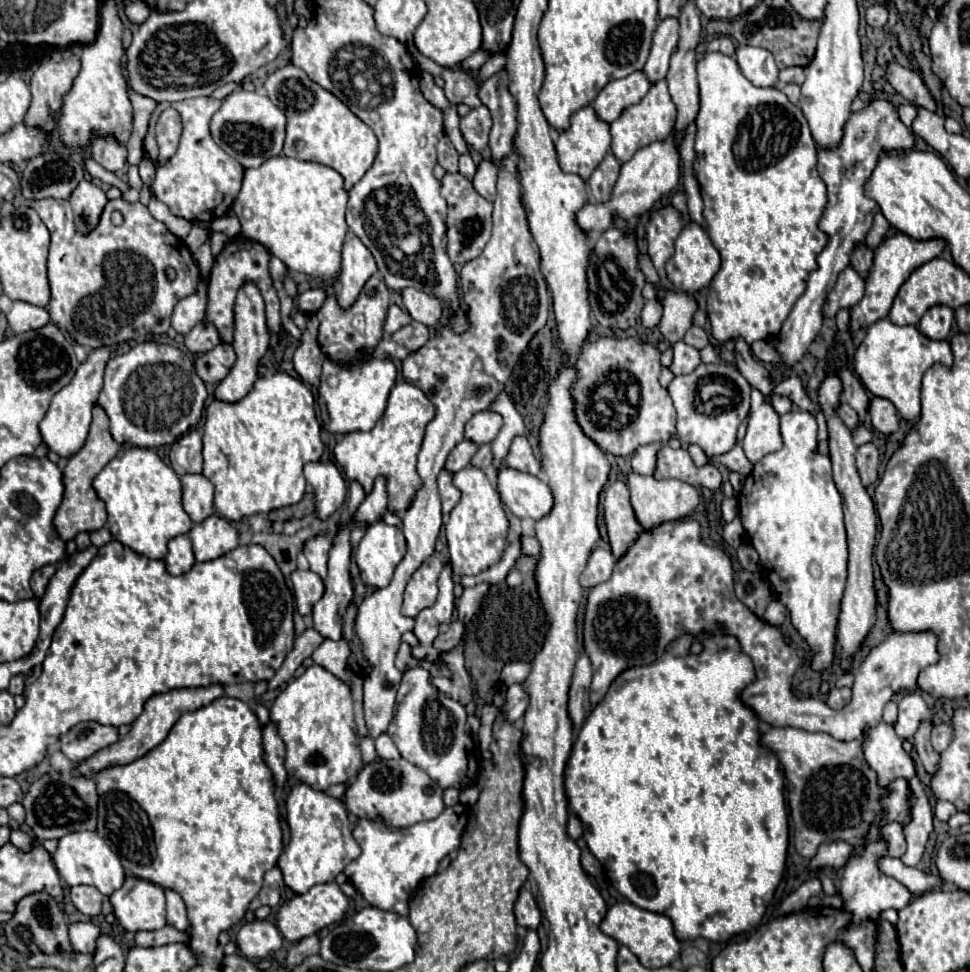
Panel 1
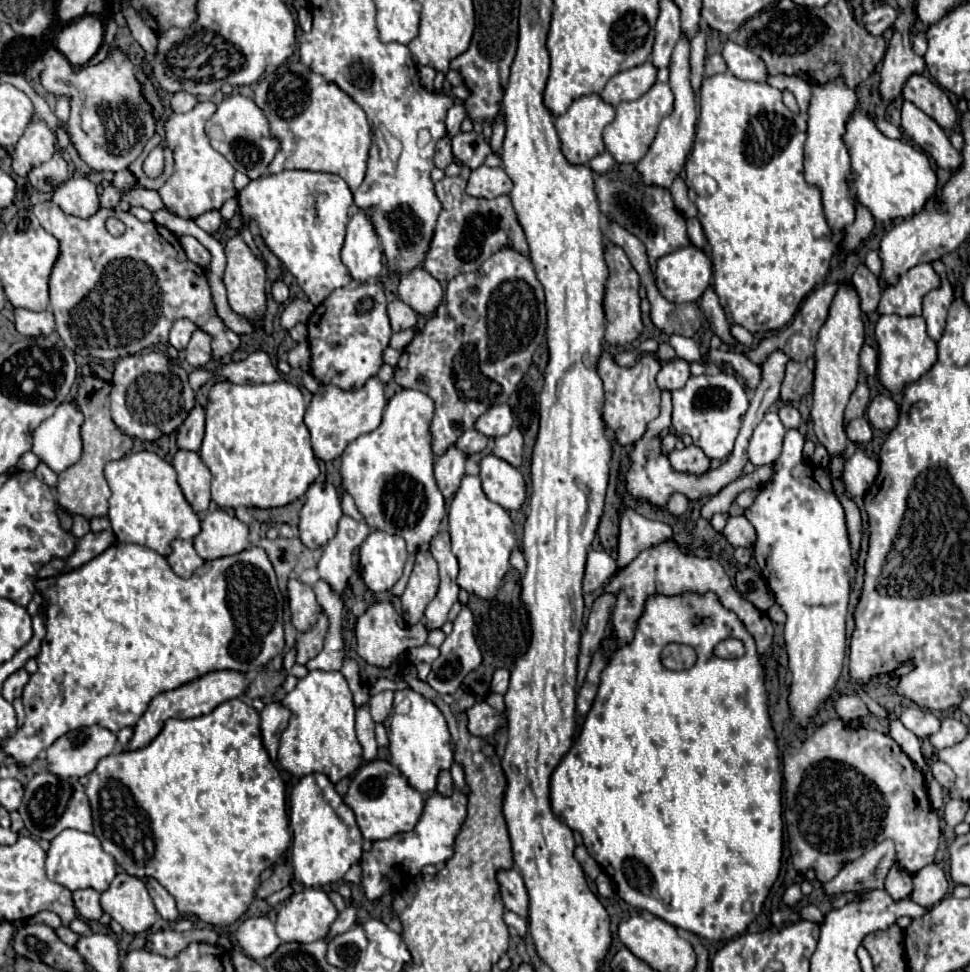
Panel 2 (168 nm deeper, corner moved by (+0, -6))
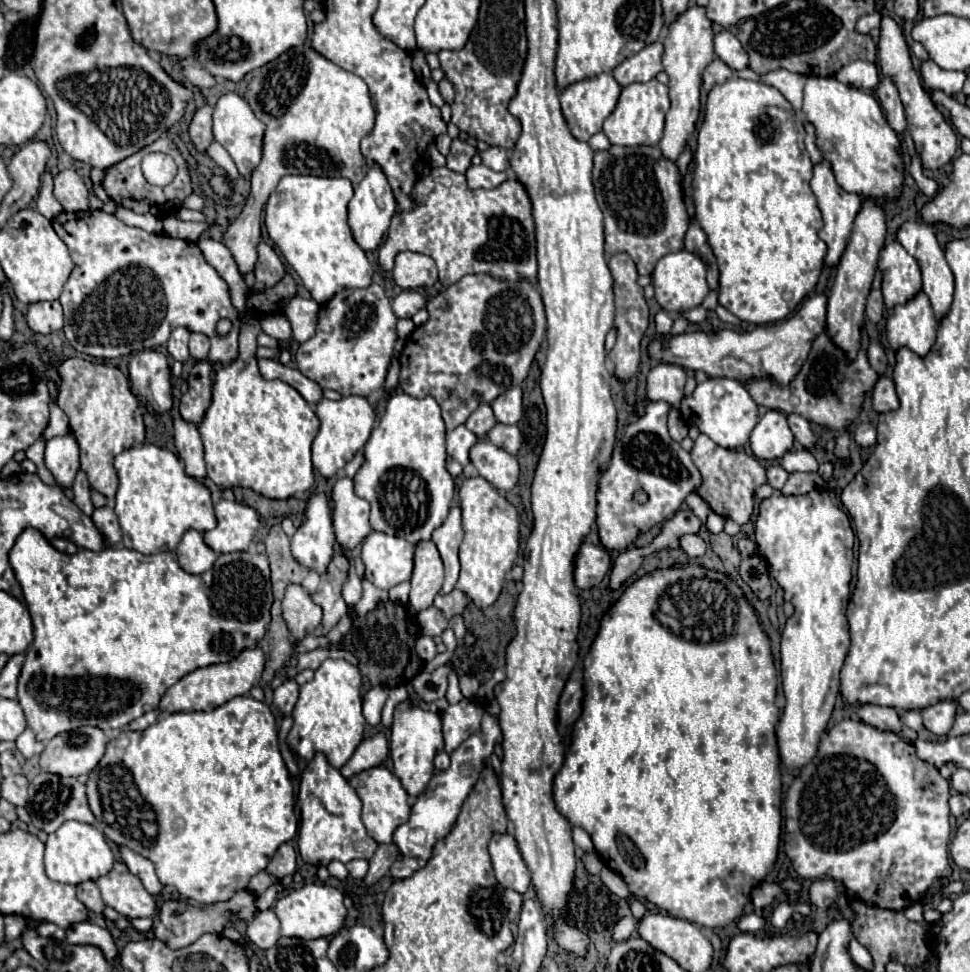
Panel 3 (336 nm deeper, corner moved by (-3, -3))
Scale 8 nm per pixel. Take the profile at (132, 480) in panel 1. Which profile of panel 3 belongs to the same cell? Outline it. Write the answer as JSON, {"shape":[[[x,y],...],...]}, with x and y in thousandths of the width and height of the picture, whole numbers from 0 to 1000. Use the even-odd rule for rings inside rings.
{"shape":[[[146,458],[130,462],[120,470],[124,501],[120,507],[120,530],[126,542],[126,559],[144,569],[179,567],[194,544],[216,546],[223,542],[216,503],[190,485],[190,476],[173,462]]]}

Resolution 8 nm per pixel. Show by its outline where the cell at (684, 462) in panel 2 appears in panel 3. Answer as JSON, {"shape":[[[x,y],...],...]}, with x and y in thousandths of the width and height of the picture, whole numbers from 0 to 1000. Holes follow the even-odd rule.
{"shape":[[[724,445],[715,454],[715,462],[711,464],[711,468],[724,489],[724,499],[720,501],[720,509],[732,517],[736,528],[744,532],[755,532],[763,540],[771,538],[779,517],[779,503],[792,497],[788,478],[784,478],[779,470],[767,464],[753,464],[753,462],[740,460],[732,450]]]}

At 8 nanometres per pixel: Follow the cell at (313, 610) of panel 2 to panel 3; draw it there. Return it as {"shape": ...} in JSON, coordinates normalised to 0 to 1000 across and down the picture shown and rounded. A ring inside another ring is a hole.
{"shape":[[[299,602],[291,616],[291,635],[297,643],[297,649],[311,659],[330,643],[332,627],[309,602]]]}

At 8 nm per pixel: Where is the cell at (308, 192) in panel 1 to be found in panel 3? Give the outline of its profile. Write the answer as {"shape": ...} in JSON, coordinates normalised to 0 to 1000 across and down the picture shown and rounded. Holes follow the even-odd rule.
{"shape":[[[295,180],[289,184],[287,192],[280,197],[274,209],[274,236],[278,246],[289,254],[297,273],[309,283],[313,295],[322,301],[322,308],[328,312],[340,310],[348,299],[357,295],[377,297],[384,291],[386,275],[381,273],[377,260],[365,248],[359,231],[359,207],[363,205],[363,188],[357,182],[322,182],[322,180]]]}

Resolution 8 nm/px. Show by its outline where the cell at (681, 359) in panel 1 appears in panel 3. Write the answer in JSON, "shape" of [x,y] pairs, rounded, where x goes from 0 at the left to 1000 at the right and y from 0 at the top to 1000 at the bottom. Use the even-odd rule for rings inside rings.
{"shape":[[[674,376],[666,388],[666,410],[699,417],[705,406],[707,384],[699,376]]]}

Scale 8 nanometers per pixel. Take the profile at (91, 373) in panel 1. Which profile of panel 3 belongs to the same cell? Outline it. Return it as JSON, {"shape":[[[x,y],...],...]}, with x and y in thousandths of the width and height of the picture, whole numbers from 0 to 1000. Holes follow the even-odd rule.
{"shape":[[[74,445],[56,450],[47,456],[45,476],[62,501],[74,501],[82,480],[82,462]]]}

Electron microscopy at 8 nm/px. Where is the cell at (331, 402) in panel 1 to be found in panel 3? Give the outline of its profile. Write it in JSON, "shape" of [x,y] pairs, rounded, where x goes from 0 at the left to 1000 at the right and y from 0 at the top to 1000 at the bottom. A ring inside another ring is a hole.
{"shape":[[[353,408],[351,413],[332,410],[326,417],[326,427],[330,431],[330,443],[322,456],[322,478],[334,493],[340,493],[377,458],[388,427],[375,408]]]}

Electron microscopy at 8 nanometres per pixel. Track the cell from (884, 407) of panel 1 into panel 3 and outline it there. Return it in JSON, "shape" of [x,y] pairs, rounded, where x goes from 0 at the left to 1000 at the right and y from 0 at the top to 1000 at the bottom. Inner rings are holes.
{"shape":[[[907,386],[905,394],[899,400],[899,419],[905,425],[913,425],[913,423],[922,423],[926,419],[926,408],[924,408],[924,400],[922,400],[922,392],[913,386]]]}

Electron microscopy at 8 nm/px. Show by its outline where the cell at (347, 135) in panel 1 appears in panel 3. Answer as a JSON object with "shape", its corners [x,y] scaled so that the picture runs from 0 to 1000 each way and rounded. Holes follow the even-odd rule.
{"shape":[[[318,46],[303,48],[282,61],[282,65],[260,73],[254,104],[262,118],[274,129],[274,135],[270,166],[260,176],[258,184],[258,209],[252,211],[241,231],[235,231],[231,238],[231,250],[243,266],[247,281],[262,277],[266,266],[264,250],[269,247],[270,217],[287,186],[303,178],[357,182],[365,190],[371,188],[377,180],[377,164],[371,157],[371,145],[386,131],[386,110],[375,81],[340,65]],[[237,244],[241,244],[241,250]]]}

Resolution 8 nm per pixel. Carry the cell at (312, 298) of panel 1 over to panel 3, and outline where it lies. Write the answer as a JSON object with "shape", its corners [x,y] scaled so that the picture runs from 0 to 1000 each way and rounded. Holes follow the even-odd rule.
{"shape":[[[278,324],[278,326],[272,326],[268,330],[270,334],[270,341],[287,351],[297,351],[301,347],[301,338],[299,338],[299,330],[293,326],[293,324]]]}

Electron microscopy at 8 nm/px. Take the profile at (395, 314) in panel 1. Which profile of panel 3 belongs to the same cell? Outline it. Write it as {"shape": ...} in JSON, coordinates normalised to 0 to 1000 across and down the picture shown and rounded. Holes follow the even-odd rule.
{"shape":[[[414,299],[406,310],[404,310],[404,318],[408,322],[408,326],[425,326],[431,318],[439,316],[439,306],[431,299]]]}

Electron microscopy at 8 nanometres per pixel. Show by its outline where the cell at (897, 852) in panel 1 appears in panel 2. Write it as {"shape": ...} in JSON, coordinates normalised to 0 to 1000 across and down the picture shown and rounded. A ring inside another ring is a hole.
{"shape":[[[919,864],[904,866],[888,883],[869,891],[867,897],[857,907],[848,909],[848,914],[853,920],[910,914],[910,905],[921,889],[923,889],[923,868]]]}

